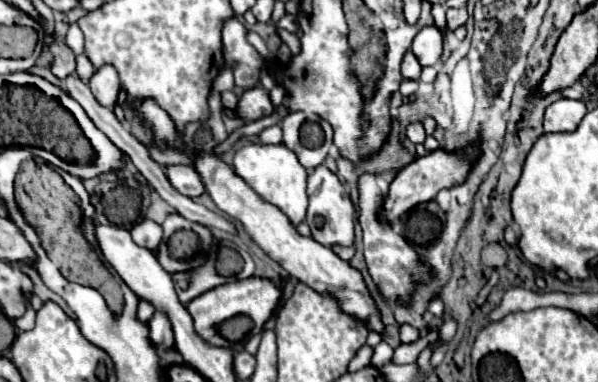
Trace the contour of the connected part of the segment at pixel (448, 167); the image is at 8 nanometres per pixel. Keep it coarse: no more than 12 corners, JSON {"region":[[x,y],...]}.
{"region":[[437,149],[391,181],[379,221],[391,225],[439,189],[463,183],[467,161]]}

